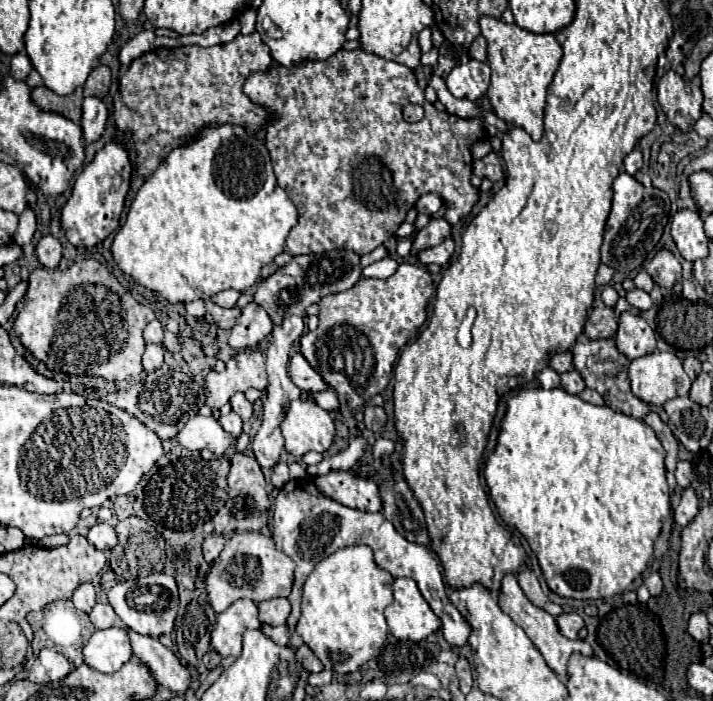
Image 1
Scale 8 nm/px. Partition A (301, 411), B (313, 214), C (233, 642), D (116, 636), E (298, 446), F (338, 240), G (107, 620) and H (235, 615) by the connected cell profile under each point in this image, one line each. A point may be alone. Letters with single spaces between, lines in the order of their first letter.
A E
B F
C H
D
G

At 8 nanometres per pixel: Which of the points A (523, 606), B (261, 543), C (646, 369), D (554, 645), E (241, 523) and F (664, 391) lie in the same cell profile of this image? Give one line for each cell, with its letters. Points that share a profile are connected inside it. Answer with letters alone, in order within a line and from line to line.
A D
B
C F
E

